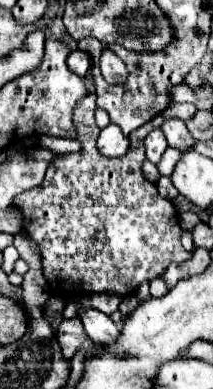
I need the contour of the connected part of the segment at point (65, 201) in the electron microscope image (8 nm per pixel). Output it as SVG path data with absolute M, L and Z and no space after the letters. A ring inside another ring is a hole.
M87 94L77 102L73 110L75 140L83 144L79 152L59 154L51 160L43 184L19 194L17 206L23 212L25 232L39 244L43 258L43 276L49 288L55 288L57 276L57 298L75 300L85 294L117 294L133 296L141 282L149 282L161 276L171 262L185 262L193 254L181 246L181 228L177 210L171 200L159 196L157 186L145 180L141 166L145 162L145 146L139 142L123 158L113 160L97 150L99 126L95 124L95 100L97 94Z

